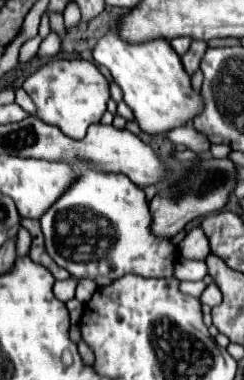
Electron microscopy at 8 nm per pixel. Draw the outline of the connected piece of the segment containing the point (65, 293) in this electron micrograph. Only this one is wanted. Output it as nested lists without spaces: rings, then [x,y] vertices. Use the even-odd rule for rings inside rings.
[[[71,277],[67,281],[55,281],[55,295],[65,303],[65,301],[75,297],[75,287],[77,287],[77,279],[75,277]]]

